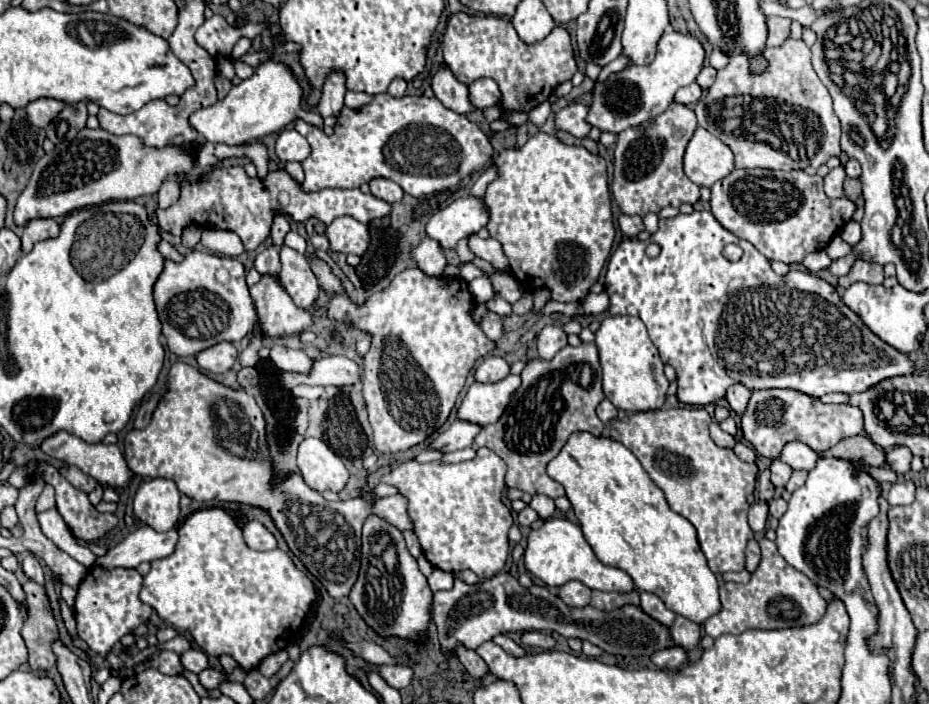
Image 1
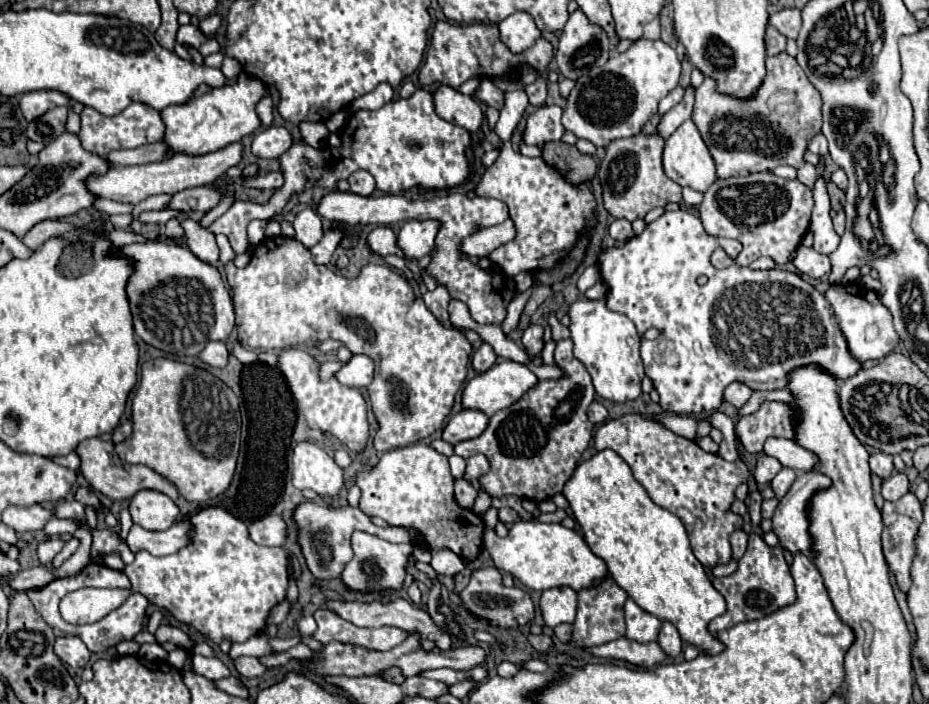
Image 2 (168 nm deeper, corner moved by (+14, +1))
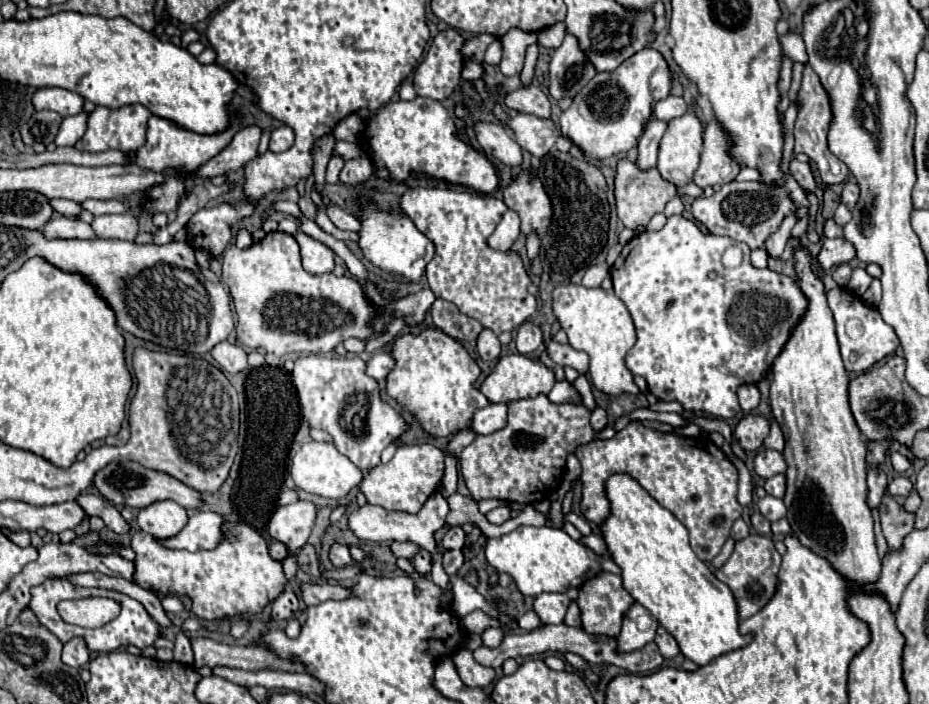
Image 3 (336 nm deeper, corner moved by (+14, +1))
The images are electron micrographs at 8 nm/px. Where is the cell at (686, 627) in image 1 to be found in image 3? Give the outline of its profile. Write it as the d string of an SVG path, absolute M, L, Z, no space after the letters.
M659 627L657 629L657 635L655 635L655 643L657 643L657 647L659 647L659 651L661 651L661 655L663 657L667 657L667 659L671 659L671 657L675 657L677 653L679 653L679 645L677 645L677 641L663 629L663 627Z

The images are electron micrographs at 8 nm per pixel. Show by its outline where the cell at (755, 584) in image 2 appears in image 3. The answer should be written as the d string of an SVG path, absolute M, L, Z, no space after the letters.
M747 535L745 539L735 543L731 557L725 561L725 565L721 569L717 569L715 575L723 583L727 583L729 589L733 591L737 605L739 605L739 619L741 621L755 615L761 607L765 607L765 603L769 603L769 599L773 597L773 593L777 589L779 567L781 567L781 555L777 553L775 545L769 537Z

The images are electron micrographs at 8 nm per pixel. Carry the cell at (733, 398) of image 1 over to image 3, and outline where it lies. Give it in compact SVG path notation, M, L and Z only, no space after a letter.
M755 383L741 385L739 391L737 391L737 395L739 395L739 403L741 403L743 411L755 409L759 405L759 401L761 401L761 393L759 393L759 389L757 389Z

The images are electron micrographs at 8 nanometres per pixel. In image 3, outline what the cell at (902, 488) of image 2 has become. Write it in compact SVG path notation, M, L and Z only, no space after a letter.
M895 477L887 487L887 491L893 497L907 497L911 493L911 489L913 489L913 483L907 477Z

